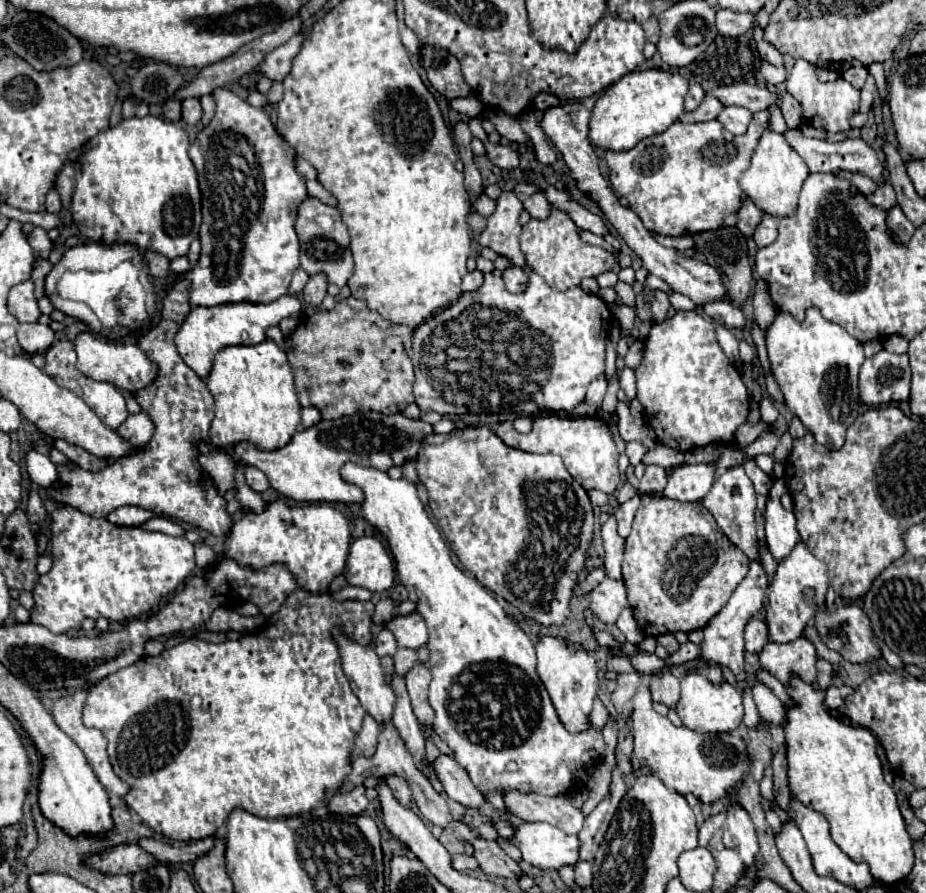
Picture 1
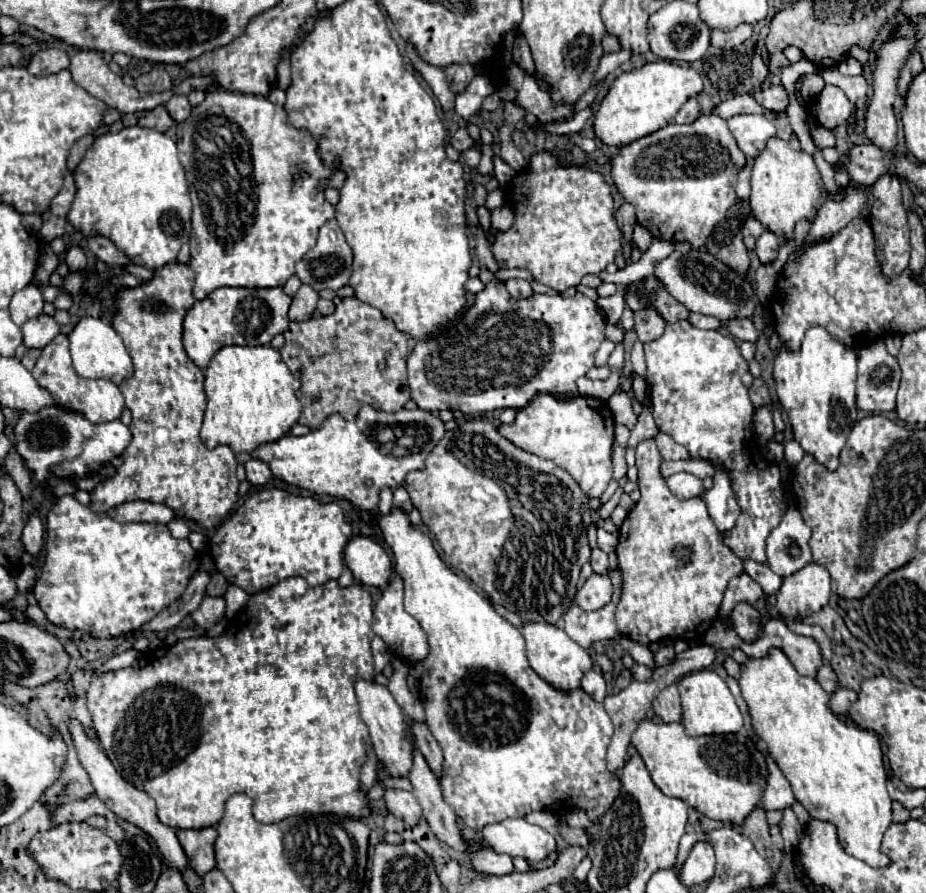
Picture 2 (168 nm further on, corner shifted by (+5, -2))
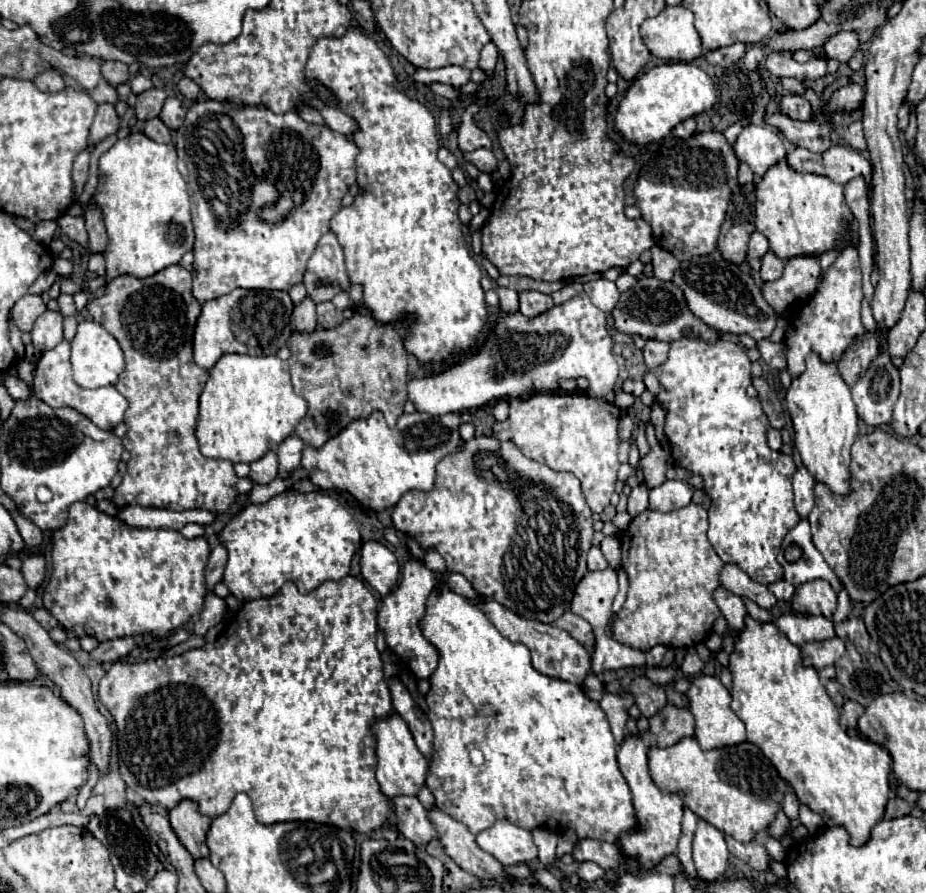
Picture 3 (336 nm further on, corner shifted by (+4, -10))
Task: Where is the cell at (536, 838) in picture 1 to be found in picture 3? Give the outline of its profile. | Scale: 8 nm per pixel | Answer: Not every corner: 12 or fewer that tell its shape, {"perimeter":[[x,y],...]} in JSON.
{"perimeter":[[505,819],[481,831],[477,845],[505,867],[531,863],[531,833]]}

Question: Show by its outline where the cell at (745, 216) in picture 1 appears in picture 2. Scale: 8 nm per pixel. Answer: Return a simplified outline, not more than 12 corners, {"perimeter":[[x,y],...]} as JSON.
{"perimeter":[[750,215],[742,233],[744,245],[754,249],[754,241],[764,231],[762,223]]}

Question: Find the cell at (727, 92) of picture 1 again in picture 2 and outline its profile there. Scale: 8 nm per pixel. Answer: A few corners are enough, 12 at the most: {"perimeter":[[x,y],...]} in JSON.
{"perimeter":[[782,85],[756,91],[754,99],[768,111],[784,111],[788,95]]}

